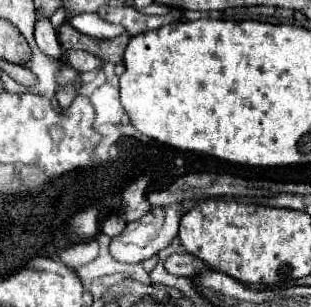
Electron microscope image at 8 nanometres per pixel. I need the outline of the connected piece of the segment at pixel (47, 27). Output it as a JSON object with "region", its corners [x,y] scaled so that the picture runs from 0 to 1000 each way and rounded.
{"region":[[[148,52],[116,59],[116,91],[109,98],[116,98],[109,104],[116,111],[116,143],[135,156],[135,169],[148,169],[167,189],[199,182],[199,163],[180,143],[180,104],[174,104],[174,91],[167,91],[167,78]]]}

